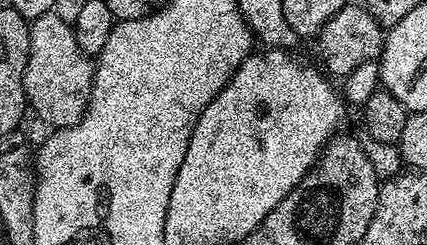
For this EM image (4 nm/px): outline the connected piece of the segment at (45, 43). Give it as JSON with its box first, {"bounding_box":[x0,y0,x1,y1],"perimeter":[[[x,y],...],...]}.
{"bounding_box":[24,26,94,128],"perimeter":[[[52,26],[52,30],[40,30],[40,38],[36,38],[36,58],[40,62],[64,62],[64,54],[68,54],[68,42],[72,42],[72,66],[30,66],[24,69],[24,97],[27,105],[48,125],[48,128],[73,126],[82,120],[88,107],[88,98],[92,95],[92,71],[94,62],[89,55],[78,48],[74,30],[64,30],[64,38],[60,38],[60,30]]]}

